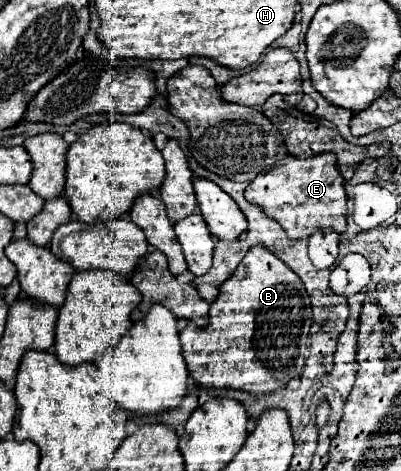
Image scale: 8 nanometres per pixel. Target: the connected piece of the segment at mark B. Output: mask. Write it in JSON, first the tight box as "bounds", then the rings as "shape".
{"bounds":[179,246,311,394],"shape":[[[255,246],[245,254],[243,262],[235,270],[235,276],[221,284],[219,296],[211,304],[209,326],[197,328],[193,322],[187,322],[185,330],[181,330],[179,336],[183,344],[183,358],[187,362],[187,370],[197,386],[239,388],[251,394],[269,394],[283,388],[291,378],[299,378],[303,374],[311,324],[311,300],[299,276],[295,276],[295,272],[279,258],[275,258],[267,248]]]}

